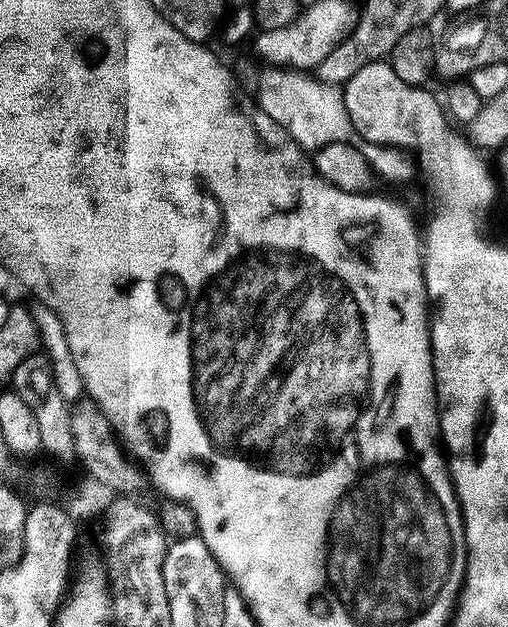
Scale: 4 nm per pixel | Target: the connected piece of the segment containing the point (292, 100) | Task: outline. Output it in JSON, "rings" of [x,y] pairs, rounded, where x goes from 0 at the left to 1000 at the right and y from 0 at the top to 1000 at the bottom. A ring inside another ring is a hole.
{"rings":[[[585,126],[581,132],[585,132],[585,145],[573,145],[565,152],[518,152],[506,158],[506,163],[537,193],[549,195],[549,199],[557,199],[573,212],[575,222],[591,230],[594,236],[612,241],[644,228],[689,226],[701,217],[701,198],[695,198],[689,191],[677,147],[665,137],[634,132],[628,128],[616,139],[616,148],[612,148],[608,136],[604,136],[604,142],[596,139],[596,129]]]}

